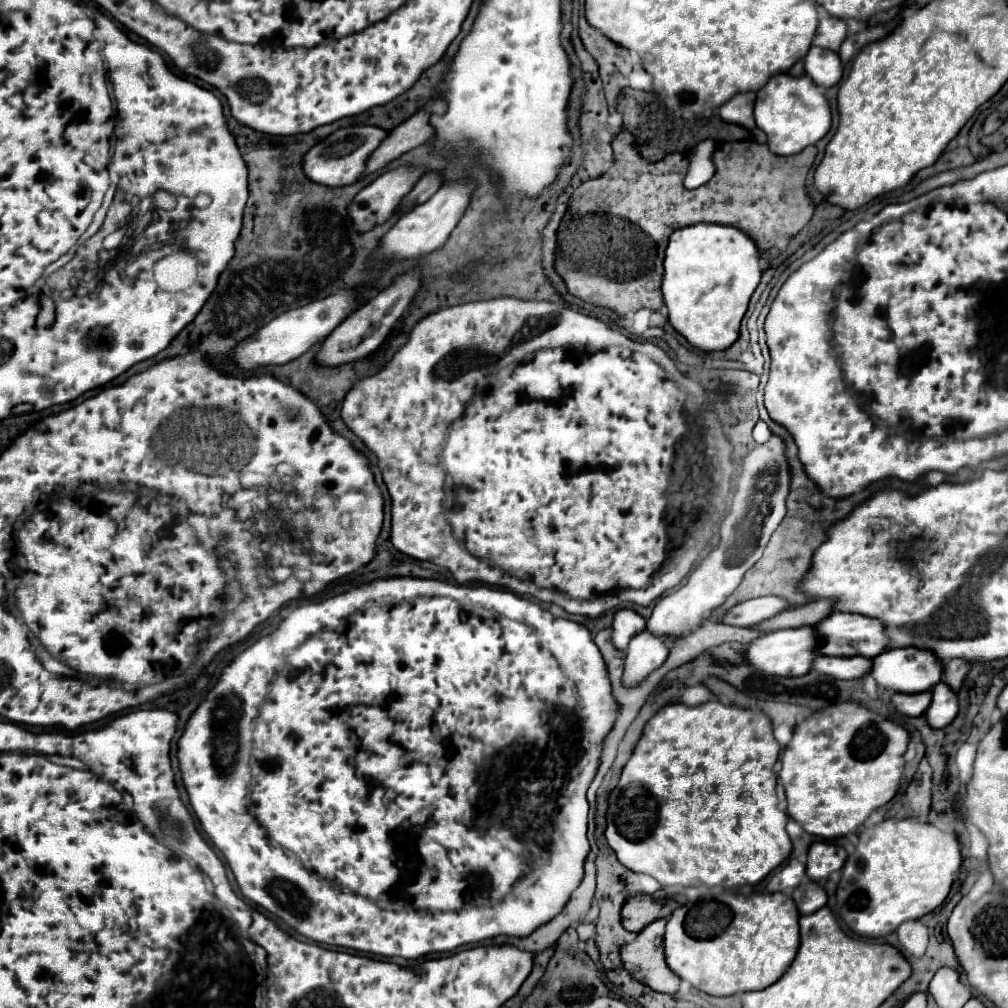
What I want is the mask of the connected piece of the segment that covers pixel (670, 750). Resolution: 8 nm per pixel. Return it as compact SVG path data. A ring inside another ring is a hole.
M707 701L695 707L673 703L663 707L655 717L649 719L649 723L643 729L643 737L639 739L631 759L623 767L621 779L617 787L609 795L609 809L607 809L607 829L605 837L609 847L615 851L617 859L635 873L645 873L657 879L661 885L681 885L681 887L695 887L695 885L721 885L721 887L737 887L737 885L755 885L761 879L765 879L777 865L783 863L783 859L791 853L791 841L785 833L787 825L787 813L777 809L777 773L775 763L779 757L779 745L773 739L771 721L761 711L751 709L739 709L729 707L719 701Z

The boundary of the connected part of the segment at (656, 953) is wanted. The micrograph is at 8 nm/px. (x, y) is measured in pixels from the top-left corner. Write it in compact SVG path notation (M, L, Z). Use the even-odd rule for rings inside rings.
M665 919L653 921L637 933L633 943L623 945L621 961L633 979L649 985L659 993L677 993L681 979L667 967L663 957L663 931Z

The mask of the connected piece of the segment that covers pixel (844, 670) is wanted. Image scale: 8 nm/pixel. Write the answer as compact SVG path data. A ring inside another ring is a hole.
M817 657L811 669L835 679L859 679L869 673L869 665L871 659L865 657Z

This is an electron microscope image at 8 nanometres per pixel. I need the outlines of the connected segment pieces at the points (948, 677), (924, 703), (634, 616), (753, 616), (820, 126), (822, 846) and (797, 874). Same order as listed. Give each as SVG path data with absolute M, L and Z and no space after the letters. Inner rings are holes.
M959 659L947 661L947 663L943 663L943 677L941 679L943 679L943 683L951 685L951 689L957 693L965 675L967 675L967 671L969 671L969 663L959 661Z
M923 691L923 693L915 693L915 695L903 695L903 693L895 693L891 697L891 703L893 707L907 715L907 717L919 717L925 713L925 709L929 707L931 703L931 693L929 691Z
M619 609L613 617L613 643L617 649L627 649L629 641L645 629L645 619L633 609Z
M761 597L761 599L751 599L751 601L745 601L727 609L723 615L723 621L727 621L727 625L749 627L785 609L787 609L787 601L783 601L781 597Z
M779 73L757 91L755 125L767 135L767 145L775 155L795 155L809 145L815 145L831 127L831 109L821 87L807 75L791 77Z
M815 841L809 847L809 859L807 859L807 877L811 881L823 881L833 871L839 871L845 865L847 851L835 843Z
M789 859L787 865L783 869L779 869L767 883L767 891L769 893L775 893L775 891L781 891L781 893L787 893L791 889L795 889L805 877L805 865L797 859Z

